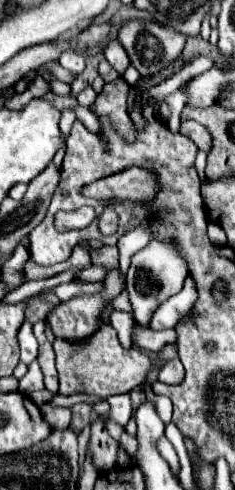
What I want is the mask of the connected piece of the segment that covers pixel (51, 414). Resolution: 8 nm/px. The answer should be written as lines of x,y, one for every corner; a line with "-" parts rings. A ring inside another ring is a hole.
42,405
40,407
44,419
52,425
52,429
66,429
70,425
70,419
72,419
72,411
68,407
56,407
56,405

